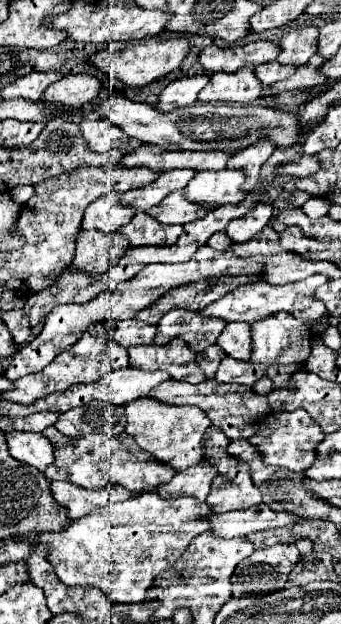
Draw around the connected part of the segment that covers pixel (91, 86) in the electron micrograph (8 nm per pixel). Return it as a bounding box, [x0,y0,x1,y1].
[43,73,101,109]

